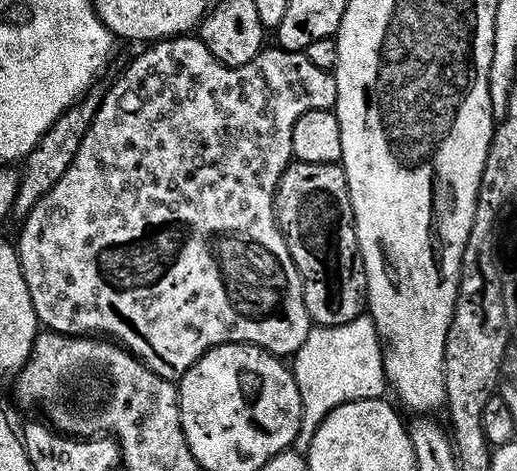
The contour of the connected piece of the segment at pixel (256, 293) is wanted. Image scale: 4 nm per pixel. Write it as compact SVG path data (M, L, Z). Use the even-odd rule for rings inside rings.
M179 36L169 40L158 40L155 41L153 45L154 47L152 47L151 50L144 51L143 54L123 72L122 79L120 79L110 91L108 89L105 91L102 106L96 112L94 122L88 128L88 132L76 152L76 160L72 160L72 168L68 168L68 172L64 172L60 184L56 184L56 188L52 188L52 192L48 192L48 196L44 196L44 200L40 200L40 204L36 204L36 208L24 220L23 226L26 227L22 230L22 239L17 239L16 242L18 259L24 268L24 280L28 280L28 292L32 292L32 304L36 308L36 316L38 317L39 323L41 323L47 331L56 334L69 334L71 336L109 336L111 339L121 343L135 358L139 358L152 372L156 372L161 378L171 380L181 380L208 351L215 350L217 346L241 344L244 346L258 346L261 350L267 350L269 354L275 356L287 356L286 354L290 354L289 356L297 355L298 350L308 340L312 323L308 308L304 304L302 278L298 274L296 264L288 252L286 238L282 235L282 229L276 213L276 205L274 206L274 198L276 202L276 191L279 189L282 181L282 173L285 172L287 166L291 165L292 159L294 158L292 132L296 128L296 120L300 120L300 116L304 116L309 110L324 110L337 107L338 105L338 93L336 92L336 80L334 79L334 75L329 69L321 70L312 59L308 58L310 56L307 56L305 53L294 53L281 48L274 48L274 50L270 50L270 48L263 49L262 53L256 56L256 60L252 60L252 64L225 66L222 62L216 60L216 56L212 56L210 49L204 45L201 37L198 36Z

